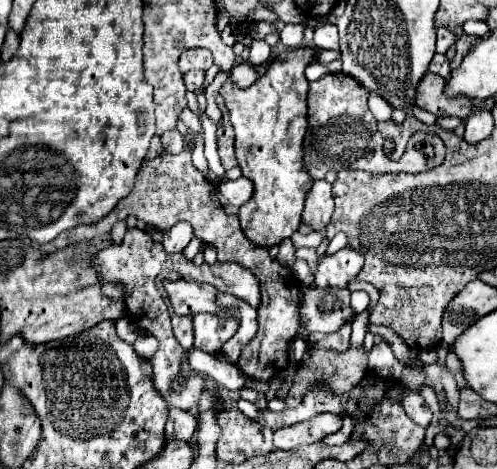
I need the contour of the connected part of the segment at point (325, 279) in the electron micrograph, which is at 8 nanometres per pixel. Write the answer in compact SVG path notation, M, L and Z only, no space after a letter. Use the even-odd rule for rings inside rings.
M351 247L321 259L315 273L315 287L347 287L363 267L363 255Z

